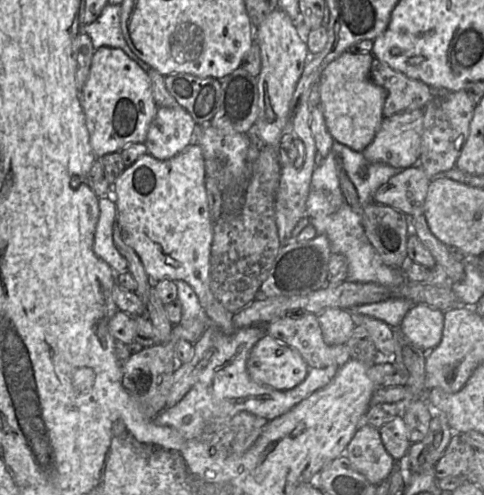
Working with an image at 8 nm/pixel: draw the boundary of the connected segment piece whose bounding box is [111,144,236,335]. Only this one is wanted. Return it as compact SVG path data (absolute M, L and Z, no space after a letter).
M197 144L168 160L142 155L115 180L111 188L117 210L117 223L124 242L140 258L150 281L183 280L198 296L207 316L225 335L236 331L234 314L210 290L214 219L210 213L206 187L205 160Z

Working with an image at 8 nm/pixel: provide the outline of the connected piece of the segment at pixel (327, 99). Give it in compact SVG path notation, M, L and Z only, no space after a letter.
M346 50L320 76L320 107L332 138L361 152L372 142L384 118L385 90L370 79L372 52L354 54Z

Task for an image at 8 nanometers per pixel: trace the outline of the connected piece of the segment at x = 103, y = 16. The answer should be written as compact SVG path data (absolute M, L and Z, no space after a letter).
M107 4L95 21L80 26L80 33L86 33L91 38L95 50L103 46L119 48L147 72L151 67L131 51L123 37L120 14L120 4Z

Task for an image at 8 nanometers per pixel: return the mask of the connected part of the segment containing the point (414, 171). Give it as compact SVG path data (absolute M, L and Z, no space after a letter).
M420 166L405 168L377 189L374 203L396 208L408 217L421 214L430 181Z

